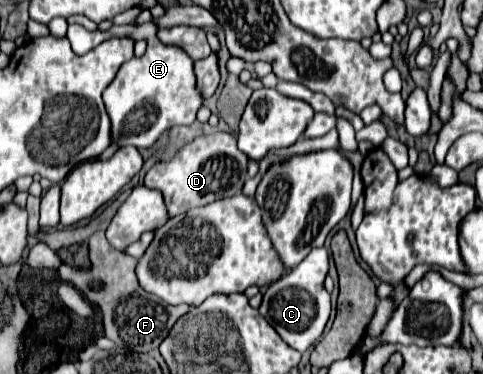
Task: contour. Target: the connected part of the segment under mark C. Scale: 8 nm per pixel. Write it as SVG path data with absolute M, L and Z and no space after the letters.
M314 248L302 264L286 272L280 280L268 286L264 300L260 304L260 314L268 324L280 334L280 338L298 352L306 352L324 332L330 318L330 294L324 288L324 278L328 274L328 250Z

